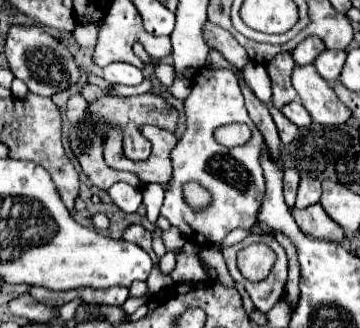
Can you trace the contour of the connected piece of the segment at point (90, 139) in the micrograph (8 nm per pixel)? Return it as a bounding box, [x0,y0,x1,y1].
[69,92,179,190]

